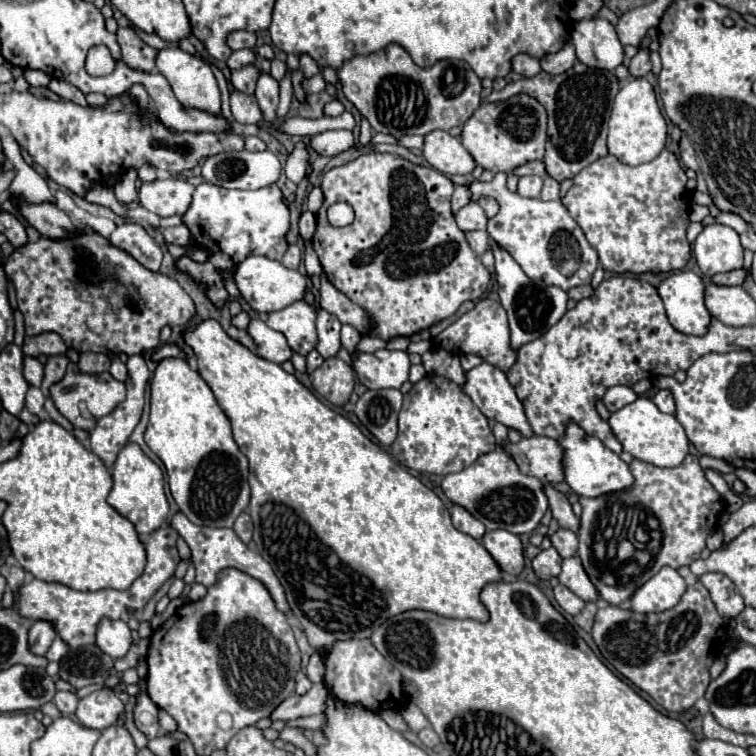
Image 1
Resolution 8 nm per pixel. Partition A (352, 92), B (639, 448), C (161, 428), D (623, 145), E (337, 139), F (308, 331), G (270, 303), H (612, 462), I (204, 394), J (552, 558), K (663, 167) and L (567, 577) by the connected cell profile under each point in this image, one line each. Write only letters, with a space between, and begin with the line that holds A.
A
B
C I
D
E
F
G
H
J
K
L

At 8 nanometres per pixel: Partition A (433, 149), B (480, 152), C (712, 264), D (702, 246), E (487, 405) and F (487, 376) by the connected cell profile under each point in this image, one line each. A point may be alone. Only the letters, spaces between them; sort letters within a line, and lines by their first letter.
A
B
C D
E F

